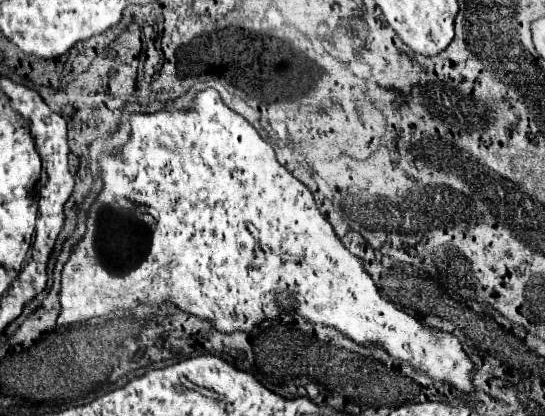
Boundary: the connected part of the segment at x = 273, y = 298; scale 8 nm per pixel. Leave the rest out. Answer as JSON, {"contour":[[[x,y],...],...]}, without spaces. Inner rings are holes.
{"contour":[[[212,88],[198,92],[192,100],[192,104],[184,110],[158,110],[152,114],[142,114],[142,112],[132,112],[130,114],[130,138],[126,144],[120,146],[118,154],[102,154],[98,158],[100,164],[100,176],[102,176],[102,190],[96,196],[96,200],[92,202],[90,210],[88,210],[88,218],[86,218],[86,234],[84,238],[72,248],[72,254],[68,258],[68,262],[64,264],[62,270],[62,286],[60,286],[60,306],[62,312],[56,320],[56,328],[66,328],[66,326],[74,326],[74,324],[82,324],[88,322],[90,318],[98,318],[98,316],[108,316],[116,310],[132,310],[138,304],[148,304],[154,308],[164,306],[164,300],[170,300],[178,310],[188,312],[200,320],[210,322],[216,330],[224,332],[224,334],[232,334],[232,332],[250,332],[260,320],[272,320],[278,318],[280,314],[300,314],[304,320],[308,320],[310,324],[324,324],[330,326],[338,332],[342,332],[344,336],[348,336],[350,340],[354,340],[360,346],[372,348],[372,346],[380,346],[390,358],[398,360],[398,362],[408,362],[414,370],[420,370],[428,376],[432,376],[432,380],[444,382],[450,388],[462,392],[462,394],[472,394],[476,392],[476,386],[472,382],[474,378],[474,362],[468,358],[468,354],[462,348],[462,342],[444,332],[444,330],[436,330],[432,326],[422,326],[420,320],[416,320],[414,316],[410,316],[404,310],[398,310],[392,302],[384,300],[372,280],[372,276],[366,272],[364,262],[354,256],[338,238],[338,234],[334,232],[334,228],[330,226],[330,222],[320,214],[320,210],[314,204],[312,192],[300,182],[296,180],[278,160],[276,154],[272,150],[272,146],[268,142],[264,142],[260,138],[260,134],[236,112],[232,112],[222,100],[220,94]],[[118,198],[126,198],[126,206],[118,204]],[[256,222],[256,238],[250,232],[248,226],[252,226]],[[258,250],[264,250],[266,256],[260,256]]]}

